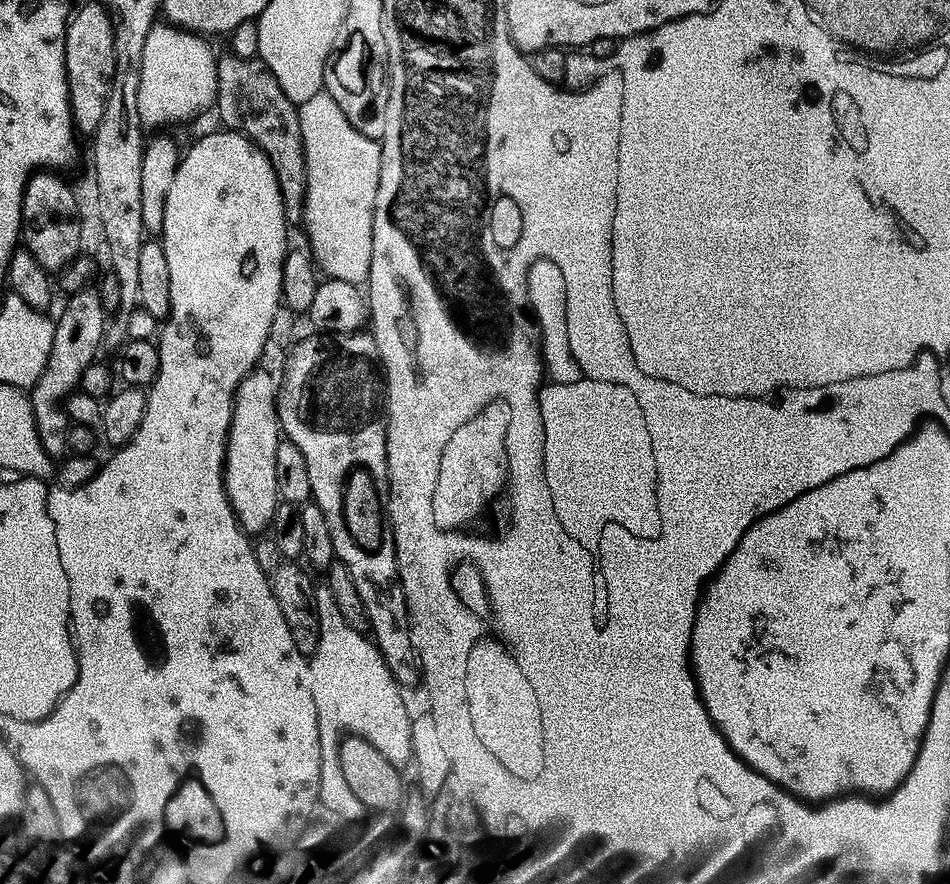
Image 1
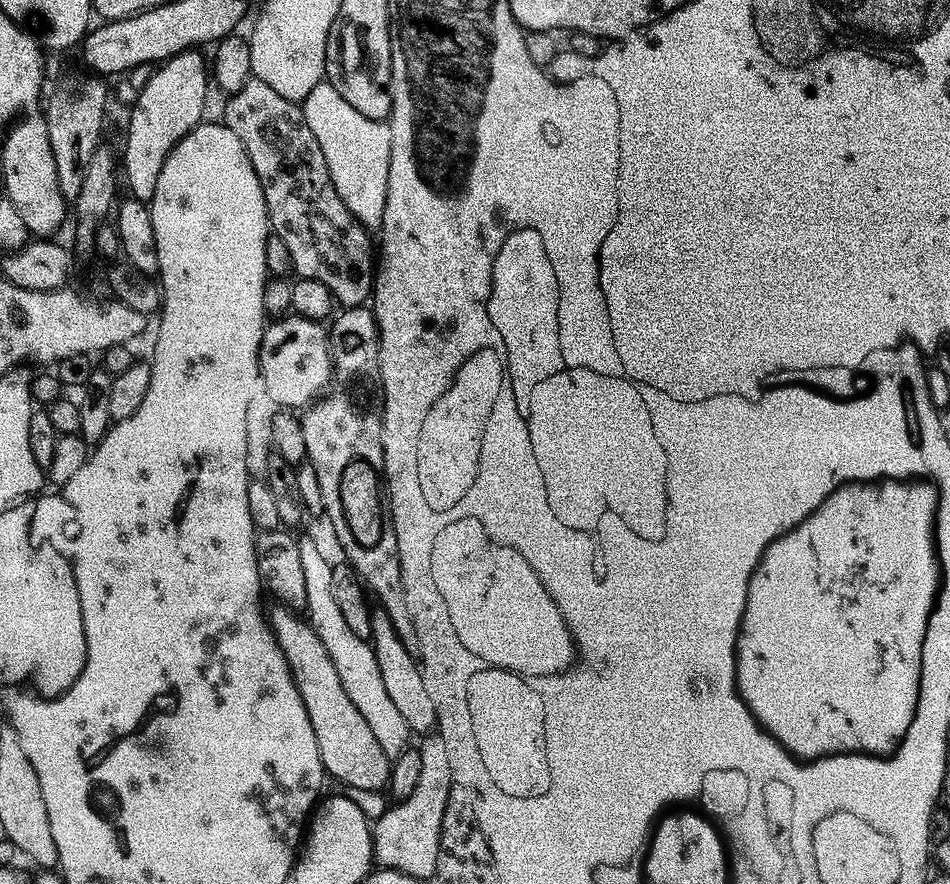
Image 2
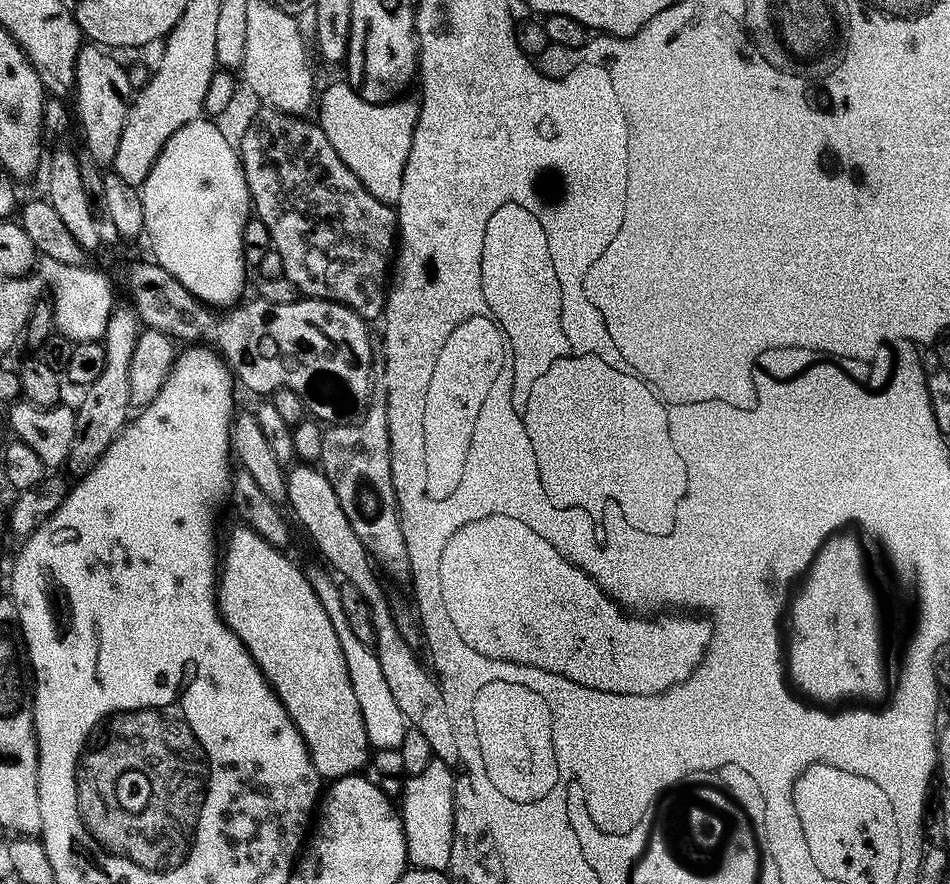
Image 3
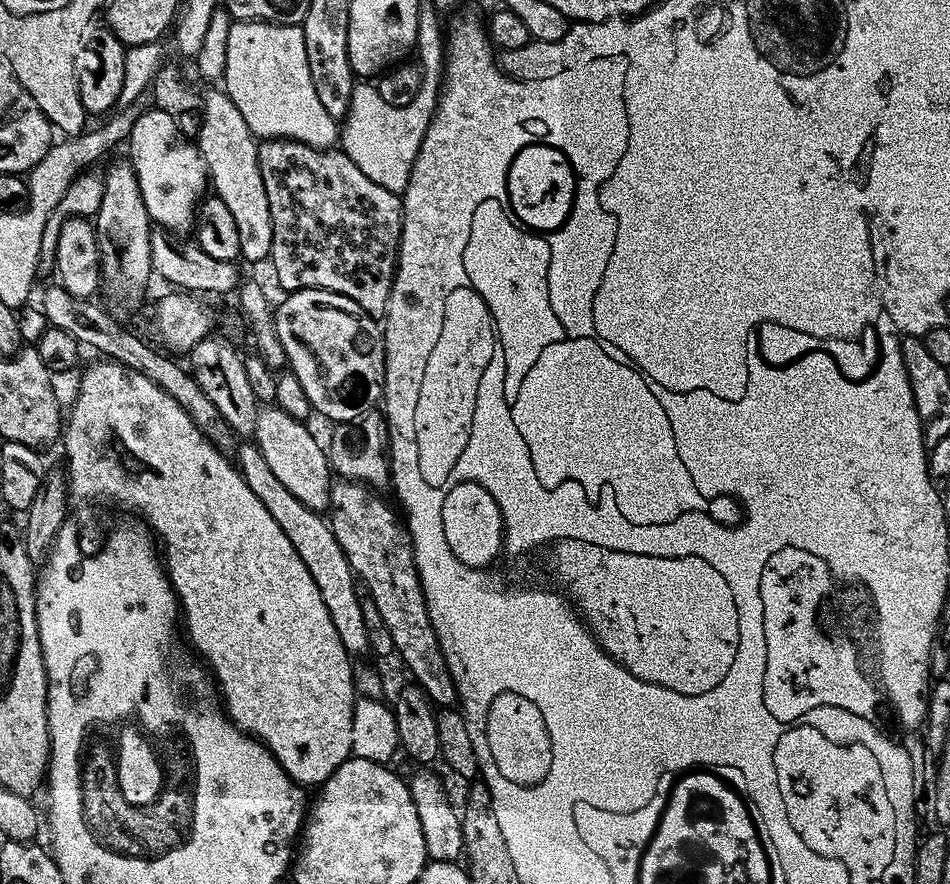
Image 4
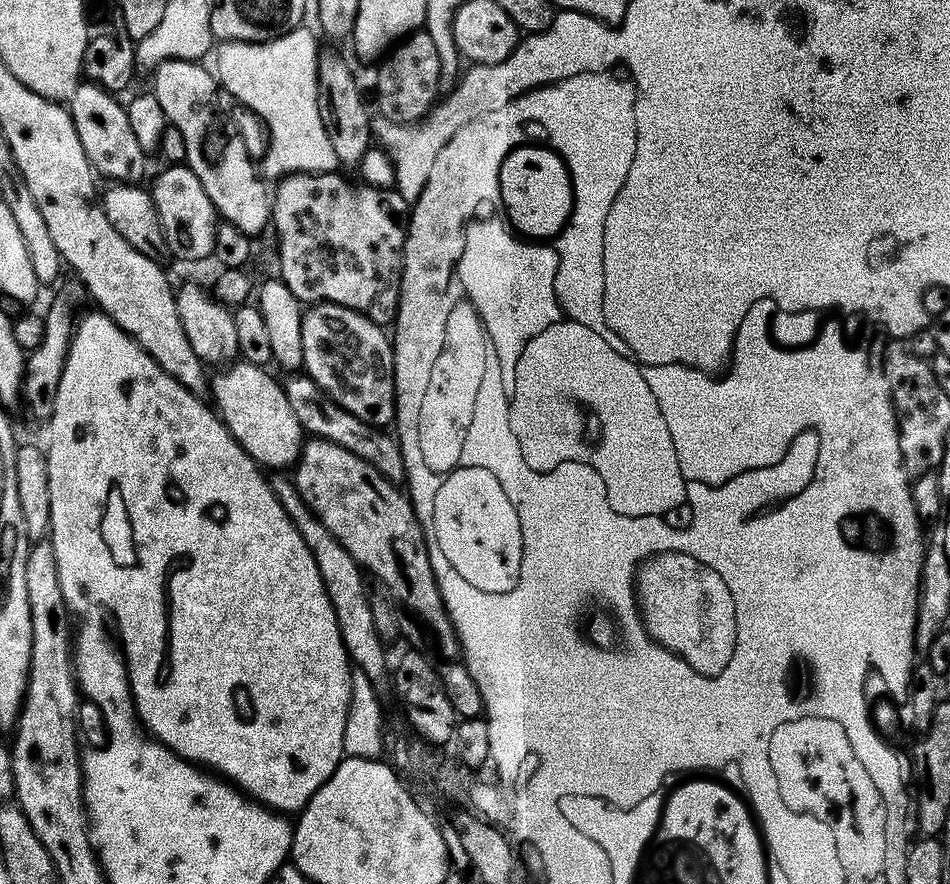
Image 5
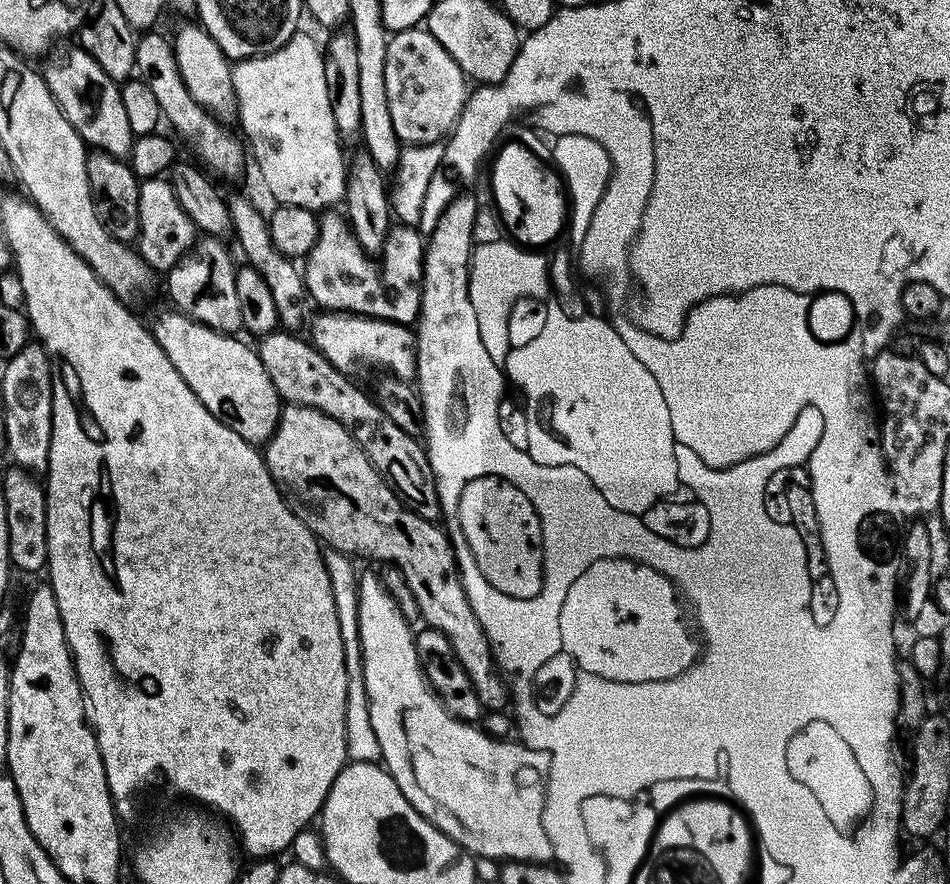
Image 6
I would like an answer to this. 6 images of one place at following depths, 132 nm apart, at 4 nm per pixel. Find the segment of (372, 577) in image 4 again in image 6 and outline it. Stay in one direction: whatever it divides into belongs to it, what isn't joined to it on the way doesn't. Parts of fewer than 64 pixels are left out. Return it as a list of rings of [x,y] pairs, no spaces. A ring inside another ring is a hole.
[[[288,404],[281,411],[275,434],[263,445],[262,455],[272,481],[288,502],[288,508],[316,535],[321,545],[353,558],[365,556],[368,560],[381,560],[384,564],[393,564],[400,571],[400,576],[404,579],[421,618],[424,619],[423,623],[429,628],[438,629],[443,636],[450,638],[458,662],[468,675],[478,702],[482,702],[487,711],[505,711],[510,704],[508,686],[500,675],[500,669],[496,667],[490,642],[466,598],[456,556],[452,553],[452,544],[448,541],[447,534],[439,528],[441,525],[410,511],[393,494],[390,486],[386,486],[378,470],[374,470],[370,458],[366,458],[362,446],[358,446],[356,439],[348,433],[346,426],[336,424],[334,418],[313,408]]]

